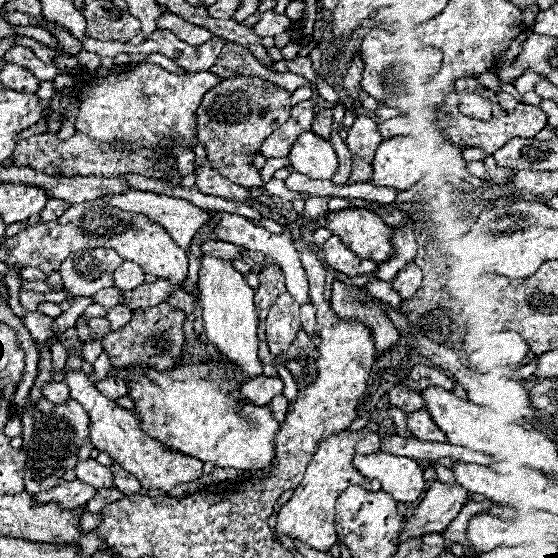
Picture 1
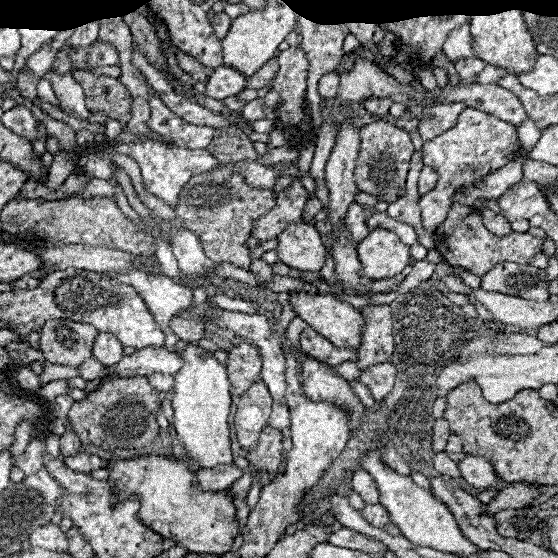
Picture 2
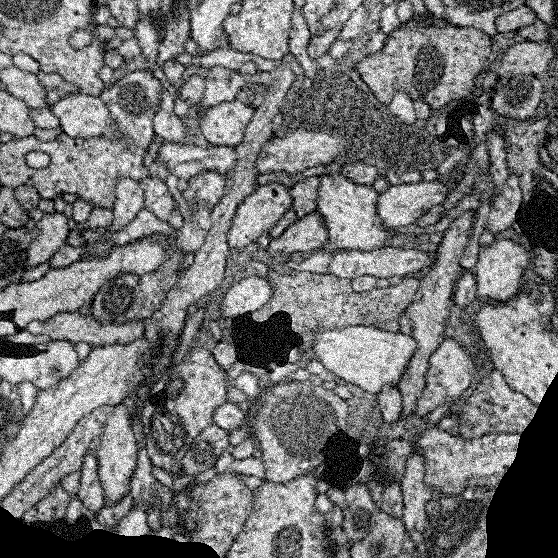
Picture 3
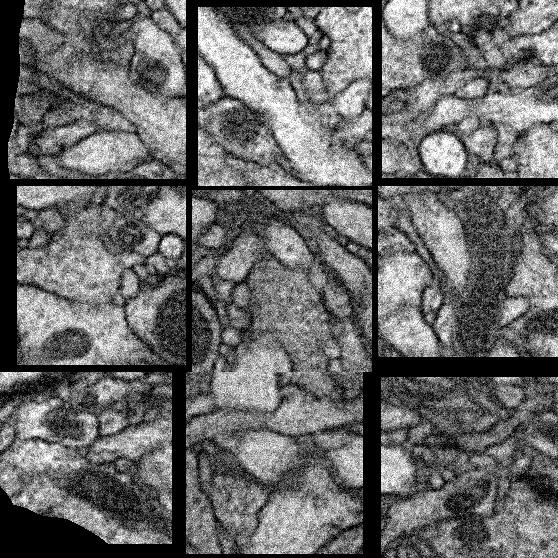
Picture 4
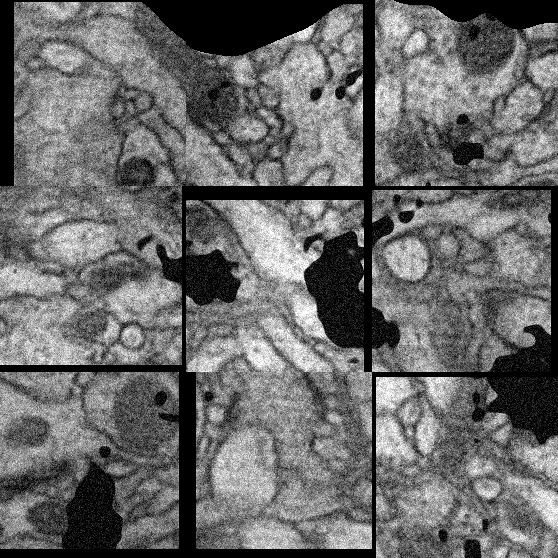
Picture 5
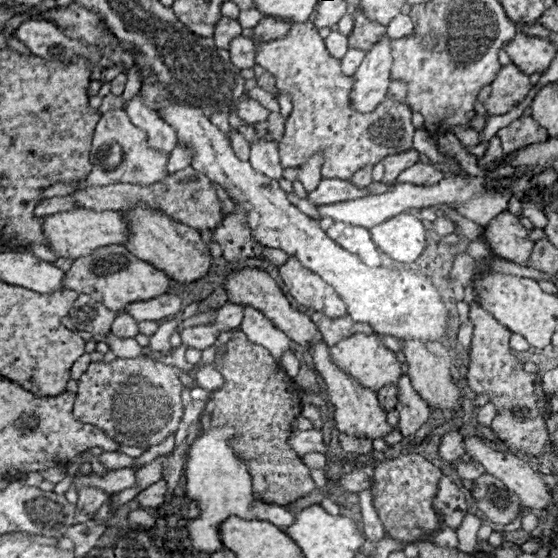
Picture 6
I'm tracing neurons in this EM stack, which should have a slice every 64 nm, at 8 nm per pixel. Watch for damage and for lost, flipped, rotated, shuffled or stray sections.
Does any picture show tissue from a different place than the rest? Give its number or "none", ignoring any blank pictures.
none

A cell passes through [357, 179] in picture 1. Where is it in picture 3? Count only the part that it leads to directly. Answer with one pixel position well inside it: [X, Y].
[168, 126]

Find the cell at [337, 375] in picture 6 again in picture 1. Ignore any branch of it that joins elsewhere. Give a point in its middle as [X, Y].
[469, 425]

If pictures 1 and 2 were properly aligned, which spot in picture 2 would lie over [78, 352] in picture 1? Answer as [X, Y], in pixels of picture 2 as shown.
[47, 419]

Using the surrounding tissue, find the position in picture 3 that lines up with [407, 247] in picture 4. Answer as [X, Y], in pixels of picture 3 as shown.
[310, 184]

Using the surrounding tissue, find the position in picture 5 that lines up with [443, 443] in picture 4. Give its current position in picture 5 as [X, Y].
[418, 535]

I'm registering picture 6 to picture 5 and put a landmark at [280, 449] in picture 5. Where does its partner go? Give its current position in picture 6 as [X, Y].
[257, 443]

